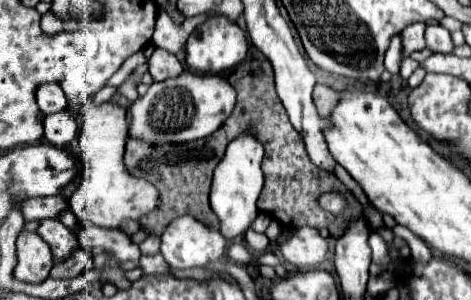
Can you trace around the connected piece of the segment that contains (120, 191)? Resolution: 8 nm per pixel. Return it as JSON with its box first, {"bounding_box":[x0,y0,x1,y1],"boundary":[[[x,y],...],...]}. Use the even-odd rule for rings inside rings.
{"bounding_box":[69,100,159,228],"boundary":[[[107,100],[101,104],[87,102],[81,108],[81,162],[83,162],[83,180],[69,198],[69,208],[75,212],[79,222],[113,222],[113,228],[119,228],[123,220],[141,220],[147,216],[159,202],[157,188],[145,178],[129,174],[123,164],[123,152],[127,142],[127,108]]]}

